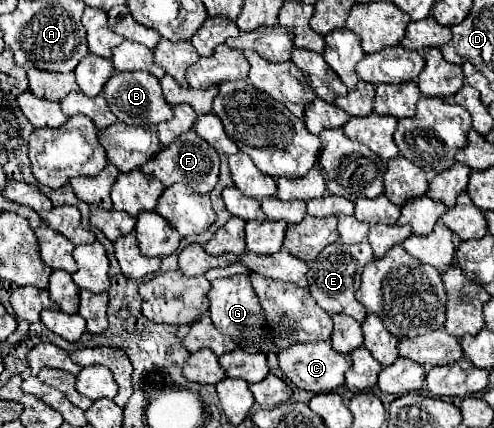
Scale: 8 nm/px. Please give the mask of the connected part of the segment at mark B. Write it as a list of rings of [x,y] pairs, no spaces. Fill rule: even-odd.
[[[121,71],[121,73],[115,73],[107,81],[107,85],[103,89],[103,95],[105,95],[113,115],[119,121],[127,123],[127,125],[157,125],[161,121],[171,119],[171,113],[173,113],[173,107],[165,101],[163,93],[161,93],[159,79],[151,77],[145,71]]]

